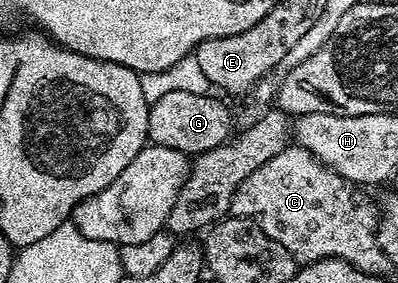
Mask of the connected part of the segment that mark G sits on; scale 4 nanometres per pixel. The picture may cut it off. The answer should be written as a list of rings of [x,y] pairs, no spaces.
[[[171,92],[149,104],[148,142],[155,147],[165,147],[196,157],[207,149],[228,143],[233,131],[233,115],[225,103],[212,99],[212,94]]]

